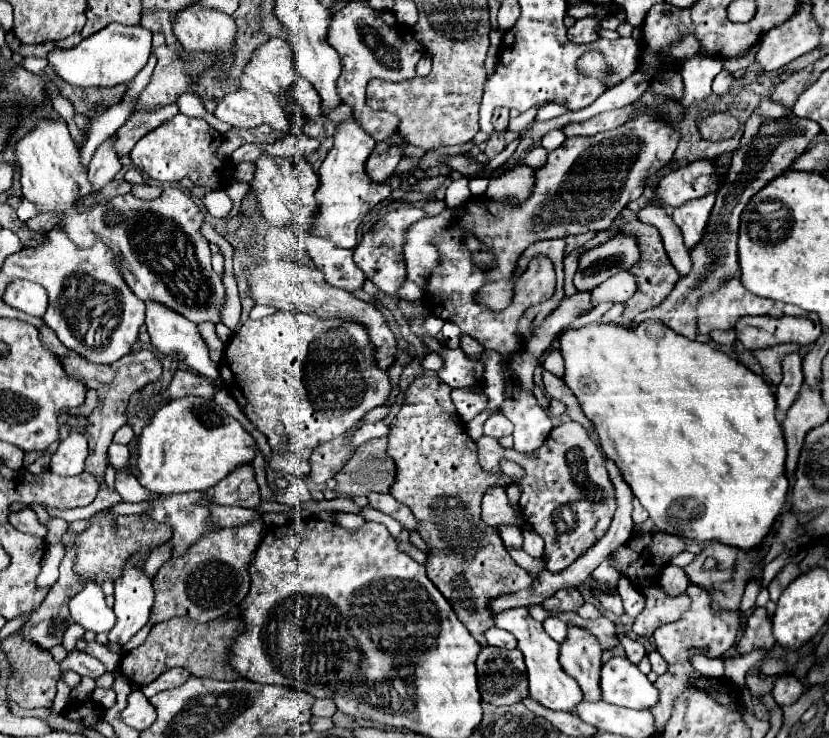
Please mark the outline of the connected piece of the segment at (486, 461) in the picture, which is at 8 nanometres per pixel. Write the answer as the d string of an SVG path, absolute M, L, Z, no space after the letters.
M567 421L557 425L547 441L535 451L535 457L523 457L515 449L503 449L493 437L481 437L477 447L483 469L491 473L501 473L499 461L503 457L525 469L527 477L521 481L523 495L519 507L531 529L545 541L545 555L549 557L547 569L551 573L567 569L607 533L617 509L615 489L597 443L579 423Z

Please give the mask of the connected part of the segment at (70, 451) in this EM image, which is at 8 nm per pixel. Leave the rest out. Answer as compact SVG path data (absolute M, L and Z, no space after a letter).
M71 415L67 419L69 435L63 439L57 447L57 451L51 457L49 469L59 475L79 475L83 473L85 459L89 455L89 445L85 437L87 429L87 417L85 415Z

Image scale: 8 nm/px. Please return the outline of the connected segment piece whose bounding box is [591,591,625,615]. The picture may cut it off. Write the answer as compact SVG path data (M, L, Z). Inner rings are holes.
M591 591L591 593L593 593L595 599L599 599L599 603L601 603L607 611L611 611L611 613L615 613L615 615L623 615L623 613L625 613L619 593L615 593L615 595L613 595L613 593L603 593L603 591Z

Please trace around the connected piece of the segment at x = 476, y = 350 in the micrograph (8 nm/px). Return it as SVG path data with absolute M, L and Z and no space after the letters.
M463 335L463 339L461 339L461 349L463 349L469 357L473 357L473 359L481 359L483 347L481 347L475 339L471 339L469 335Z

